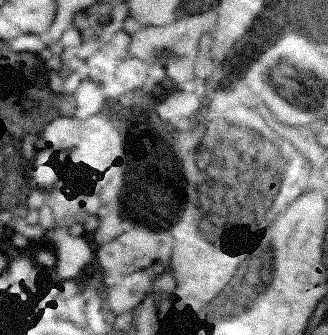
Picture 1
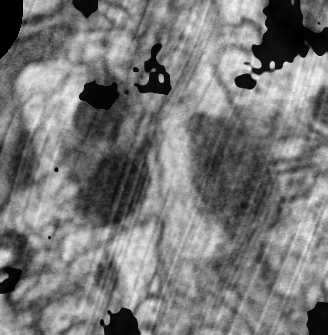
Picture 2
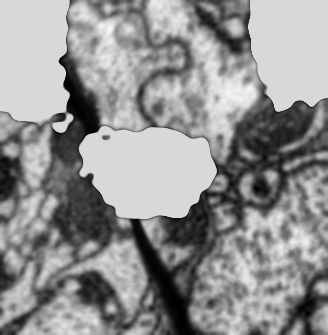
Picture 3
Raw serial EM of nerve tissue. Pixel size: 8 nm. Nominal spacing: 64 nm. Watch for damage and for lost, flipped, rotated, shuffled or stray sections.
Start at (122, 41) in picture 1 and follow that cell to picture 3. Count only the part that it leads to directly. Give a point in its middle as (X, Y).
(37, 137)

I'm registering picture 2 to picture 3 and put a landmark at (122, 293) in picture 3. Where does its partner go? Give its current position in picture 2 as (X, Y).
(129, 278)

